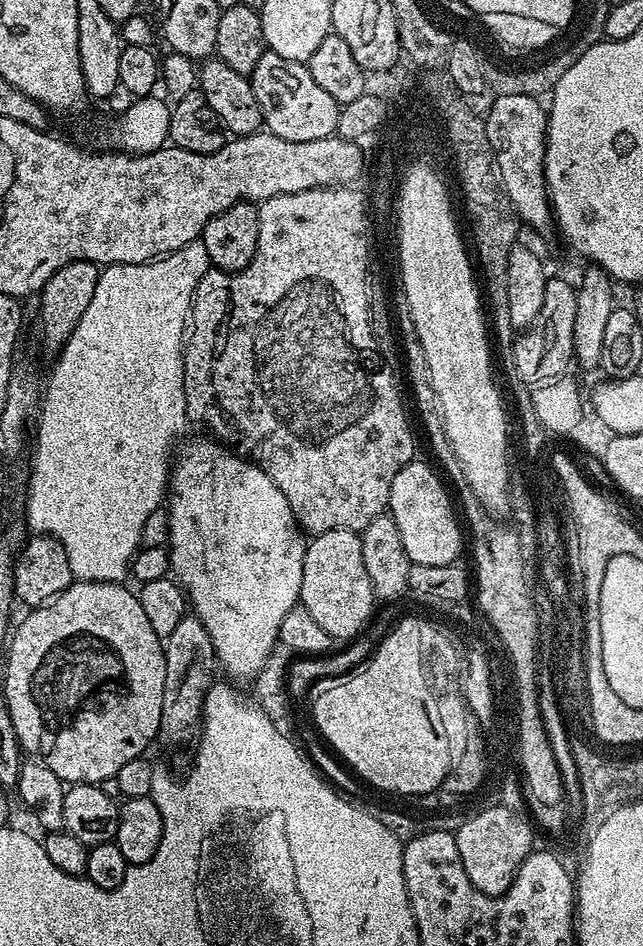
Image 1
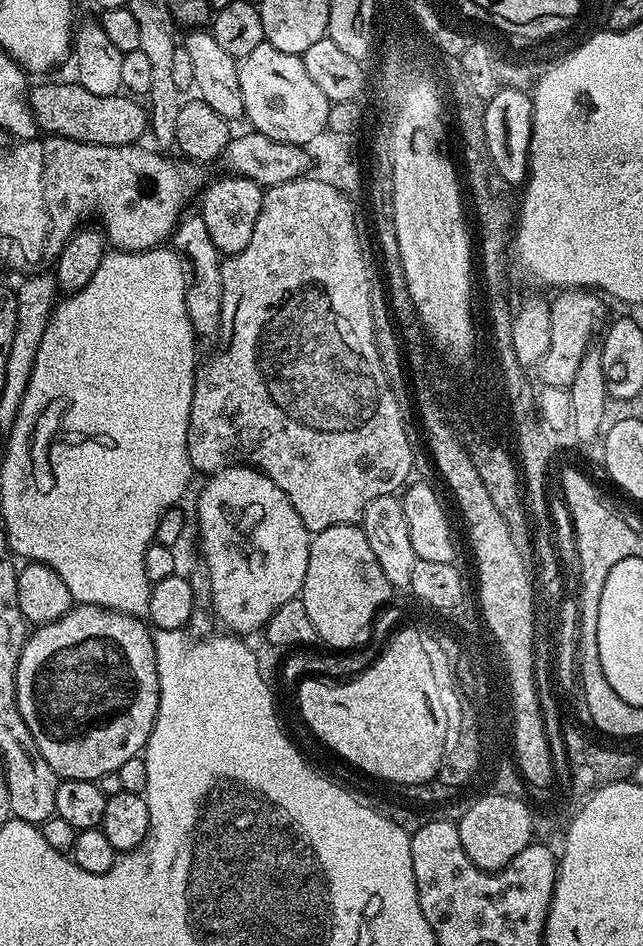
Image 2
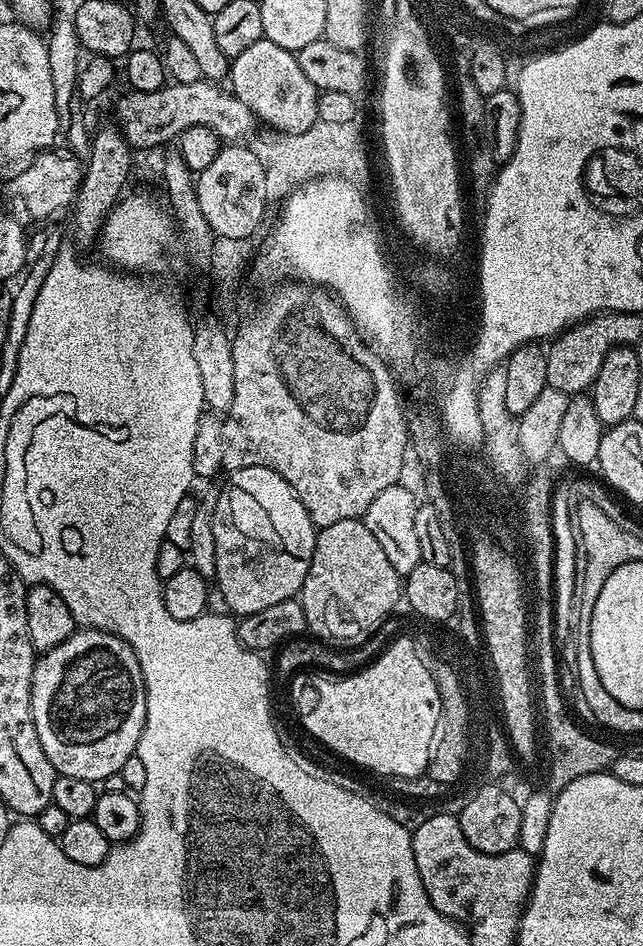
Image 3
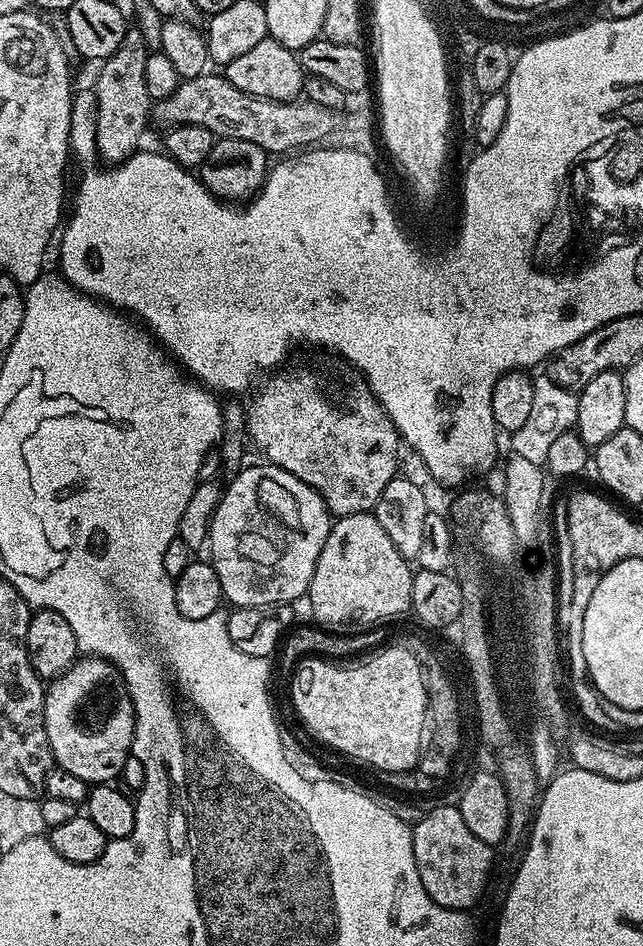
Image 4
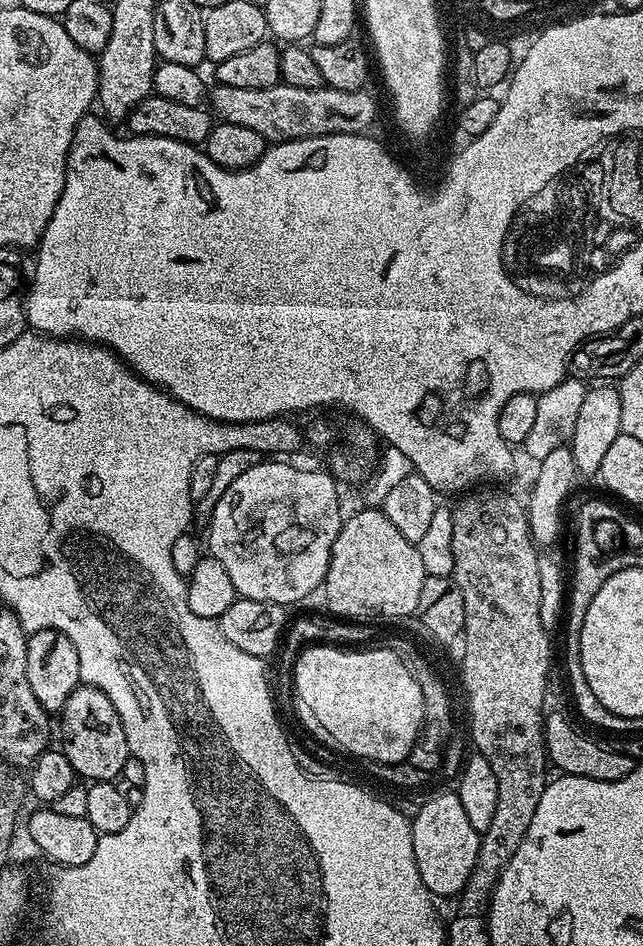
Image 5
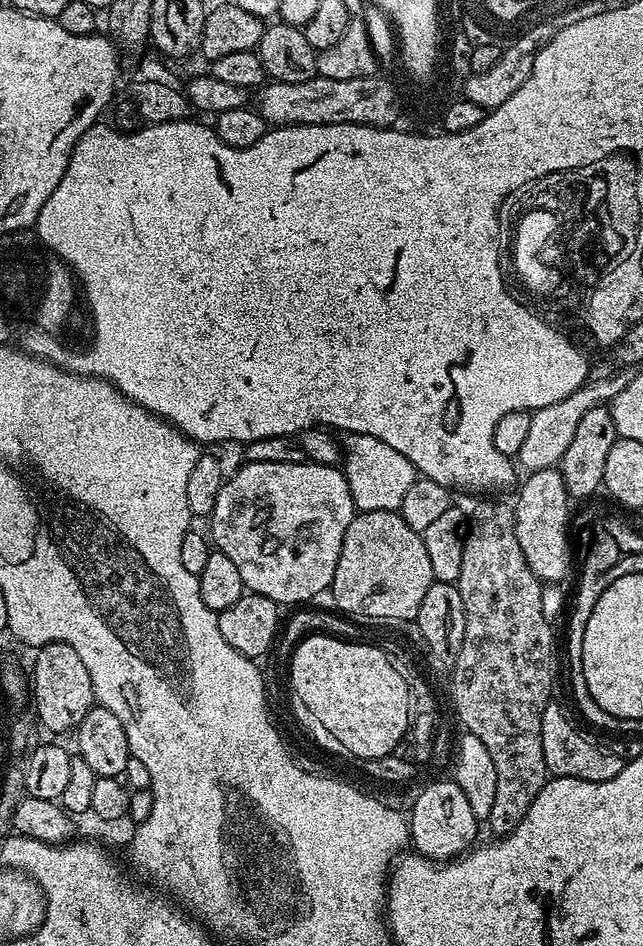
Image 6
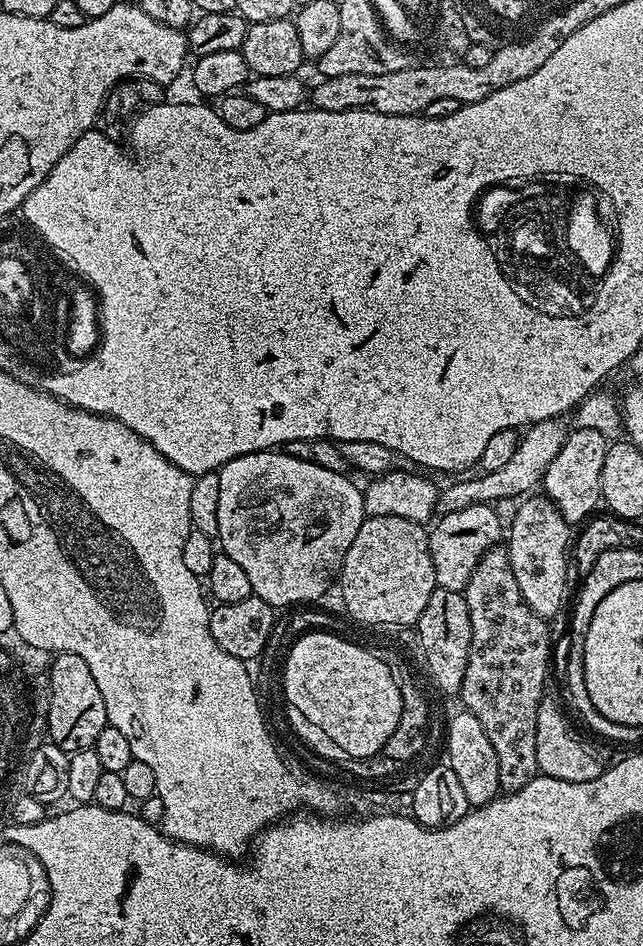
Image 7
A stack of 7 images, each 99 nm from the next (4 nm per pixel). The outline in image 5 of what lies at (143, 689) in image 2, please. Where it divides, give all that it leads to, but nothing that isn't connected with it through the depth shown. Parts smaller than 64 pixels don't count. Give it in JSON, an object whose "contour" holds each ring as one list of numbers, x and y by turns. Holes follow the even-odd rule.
{"contour":[[81,686,70,694,62,713,64,719,64,744,62,750,70,758,77,777,88,782,98,780,115,781,121,775,129,758,126,730,114,710,114,702,102,694,102,690]]}

